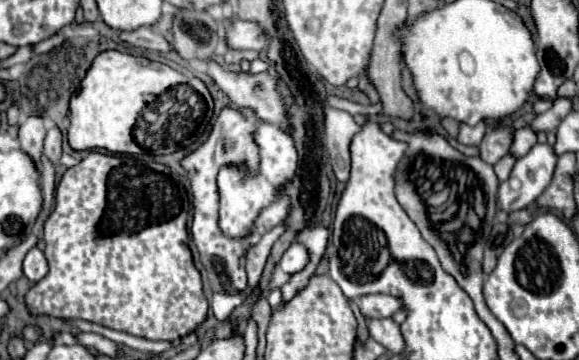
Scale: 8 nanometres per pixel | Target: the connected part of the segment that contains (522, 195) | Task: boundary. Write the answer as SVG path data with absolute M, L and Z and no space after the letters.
M535 144L525 156L517 158L511 176L499 184L497 204L511 214L533 204L553 178L557 156L549 144Z

